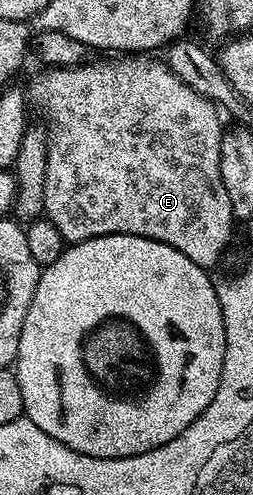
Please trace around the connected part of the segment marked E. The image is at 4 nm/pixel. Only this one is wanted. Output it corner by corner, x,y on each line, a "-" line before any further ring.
118,54
113,58
104,58
108,60
94,60
74,64
70,68
57,68
55,66
47,67
46,72
38,72
30,80
30,88
28,87
28,100
31,105
34,104
40,111
46,115
46,120
50,123
50,132
48,128
48,143
46,146
46,169
44,170
44,206
46,207
45,219
51,220
56,226
56,230
60,230
60,234
70,244
79,244
81,240
91,240
92,238
100,238
101,236
111,236
112,234
132,234
133,236
143,236
144,238
152,238
156,242
164,242
168,246
172,246
176,250
180,250
180,254
184,254
188,258
192,258
192,262
196,262
196,266
207,270
214,270
214,267
222,260
222,255
226,252
226,247
230,244
230,239
234,236
234,226
236,219
233,214
232,205
228,200
227,191
224,190
224,182
221,181
220,170
220,144
224,131
224,124
218,121
220,115
219,109
208,98
204,98
200,94
196,94
196,90
192,90
192,86
188,86
184,82
180,82
180,78
176,78
176,74
172,74
172,70
166,65
165,59
158,58
150,54

